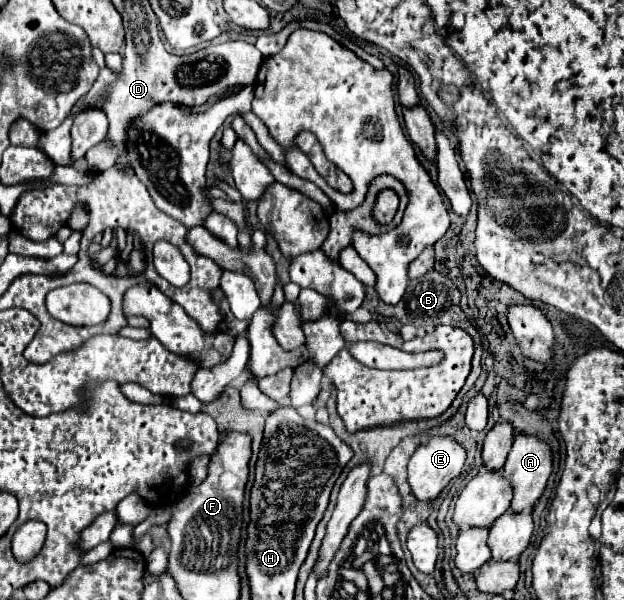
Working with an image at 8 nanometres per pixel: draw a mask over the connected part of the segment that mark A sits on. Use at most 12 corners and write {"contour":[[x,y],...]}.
{"contour":[[515,435],[503,475],[511,511],[531,511],[547,485],[553,451],[545,439]]}

